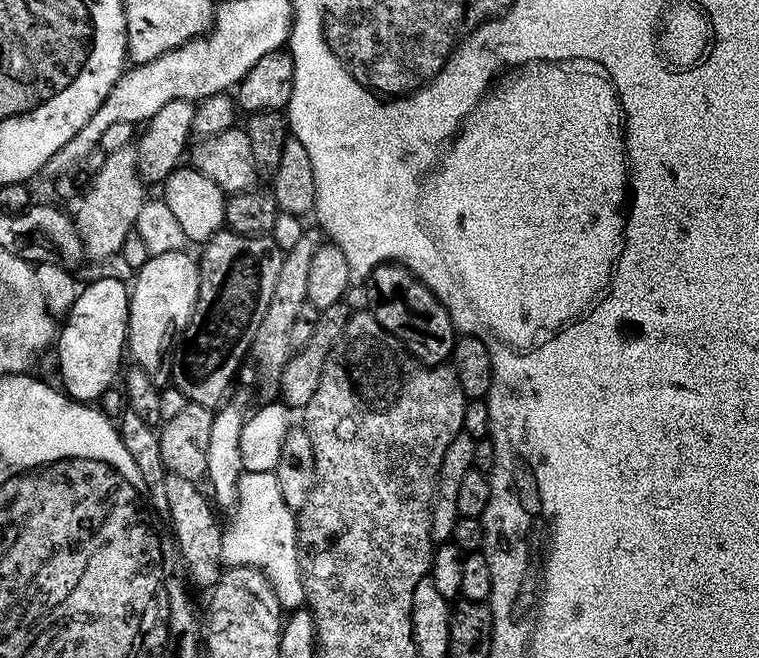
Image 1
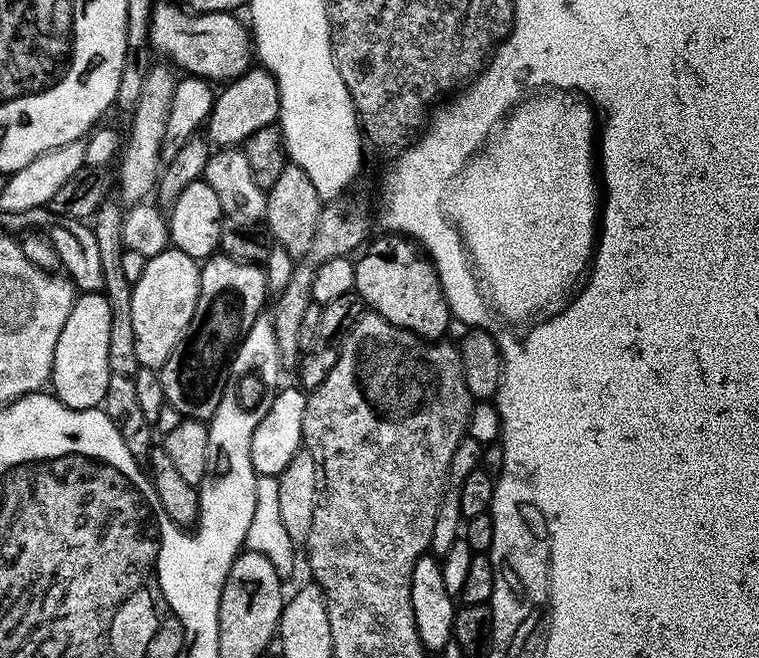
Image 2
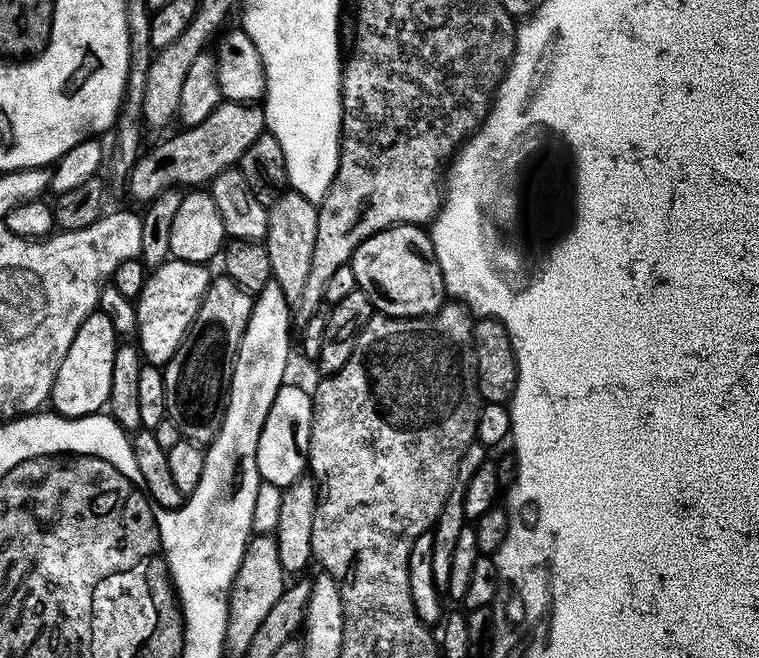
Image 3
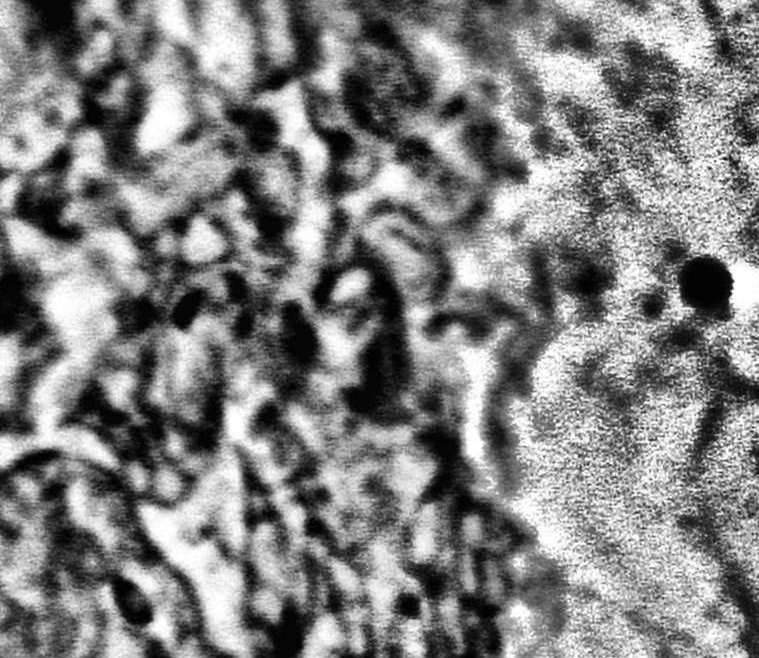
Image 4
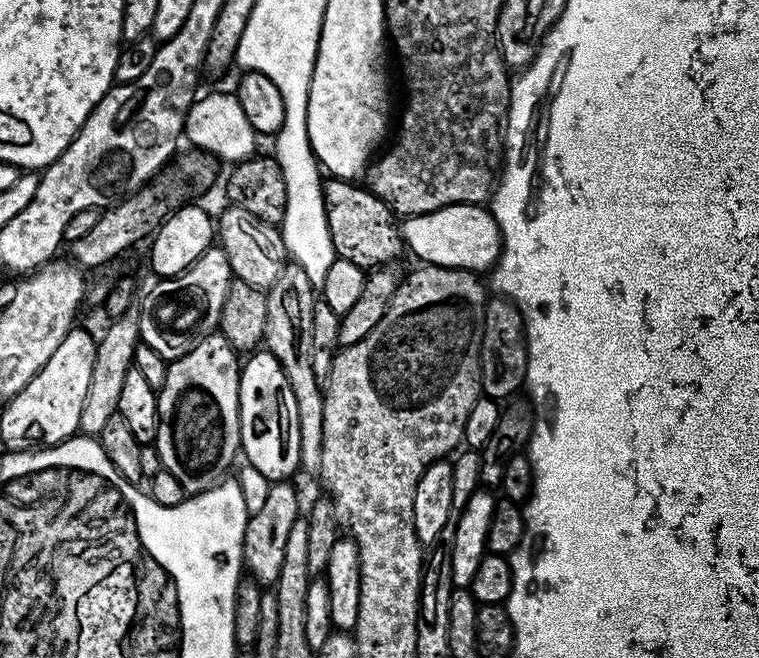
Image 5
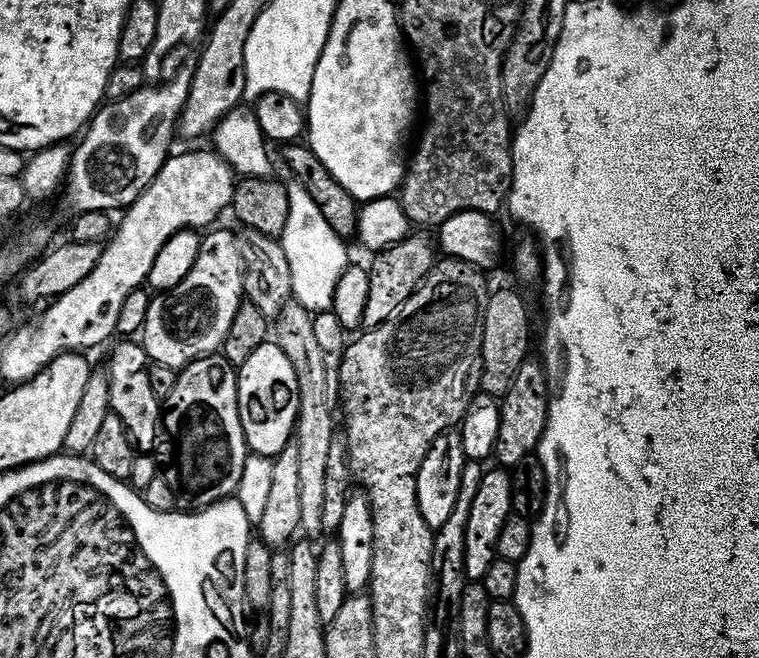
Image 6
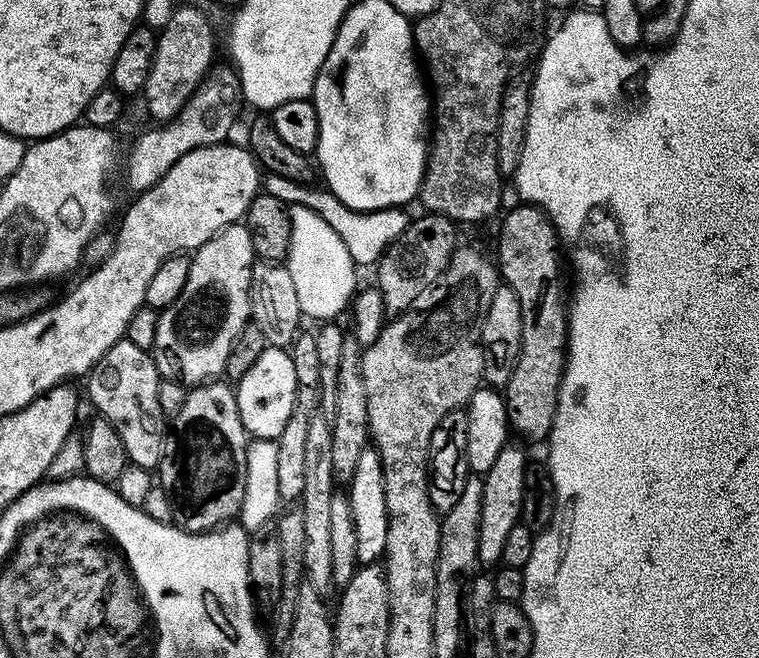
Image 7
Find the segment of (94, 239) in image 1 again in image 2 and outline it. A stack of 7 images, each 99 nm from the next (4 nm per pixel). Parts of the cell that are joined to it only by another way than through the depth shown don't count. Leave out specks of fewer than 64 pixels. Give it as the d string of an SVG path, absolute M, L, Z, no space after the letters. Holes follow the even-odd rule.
M156 64L144 76L140 84L140 94L136 102L130 134L123 141L122 151L118 156L120 162L120 192L128 202L140 202L148 191L158 184L158 169L161 167L159 148L165 145L167 119L171 109L171 100L178 81L169 64Z

